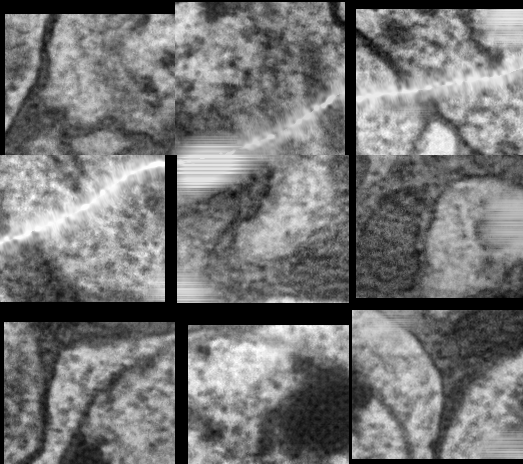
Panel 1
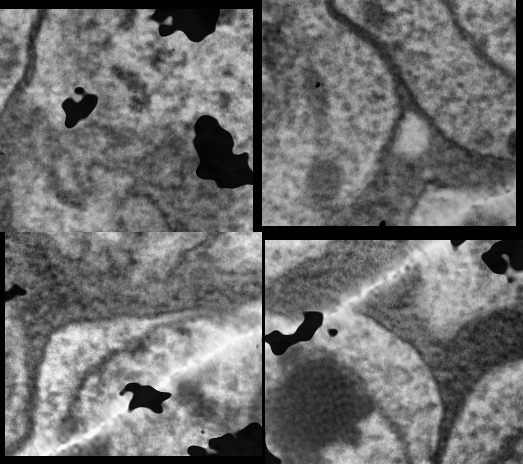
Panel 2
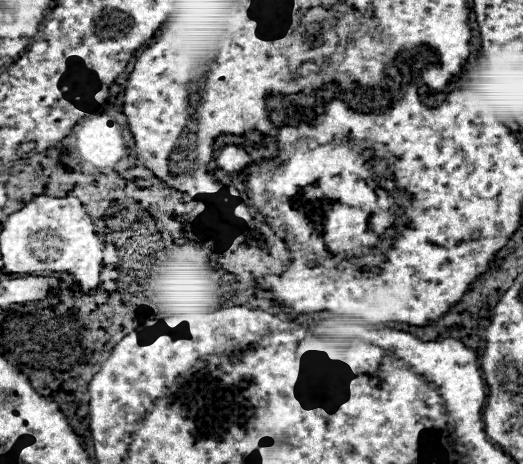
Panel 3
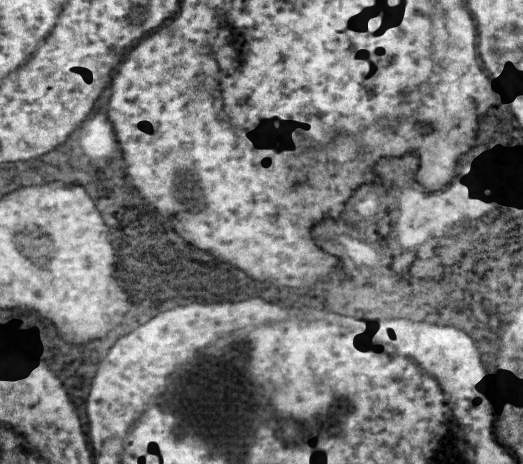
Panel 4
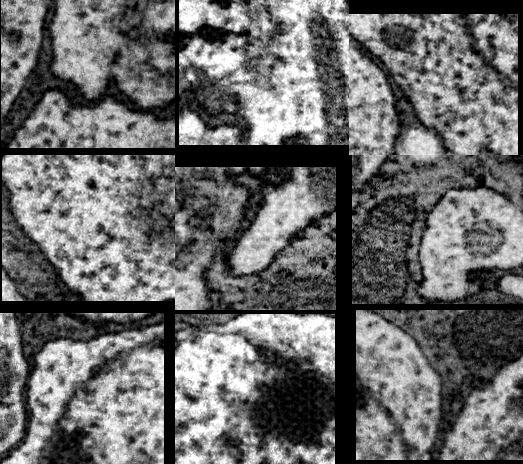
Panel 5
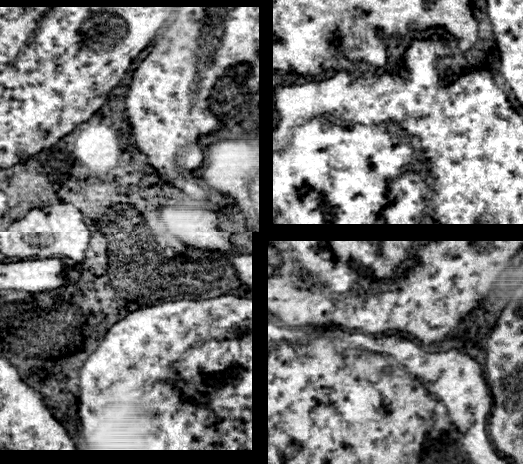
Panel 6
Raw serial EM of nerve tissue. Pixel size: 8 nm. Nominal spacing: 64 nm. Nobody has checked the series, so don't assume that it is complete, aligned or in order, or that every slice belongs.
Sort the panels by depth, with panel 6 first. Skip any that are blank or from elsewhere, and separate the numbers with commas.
6, 3, 5, 1, 2, 4

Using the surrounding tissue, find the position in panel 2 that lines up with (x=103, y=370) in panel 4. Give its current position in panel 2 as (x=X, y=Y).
(x=427, y=375)

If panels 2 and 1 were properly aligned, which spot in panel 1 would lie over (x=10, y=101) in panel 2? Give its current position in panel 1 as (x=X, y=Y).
(x=23, y=104)

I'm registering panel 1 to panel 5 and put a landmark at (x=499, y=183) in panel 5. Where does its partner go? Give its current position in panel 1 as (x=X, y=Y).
(x=508, y=175)

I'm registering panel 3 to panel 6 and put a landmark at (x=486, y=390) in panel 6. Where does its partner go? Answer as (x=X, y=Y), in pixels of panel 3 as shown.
(x=480, y=381)

